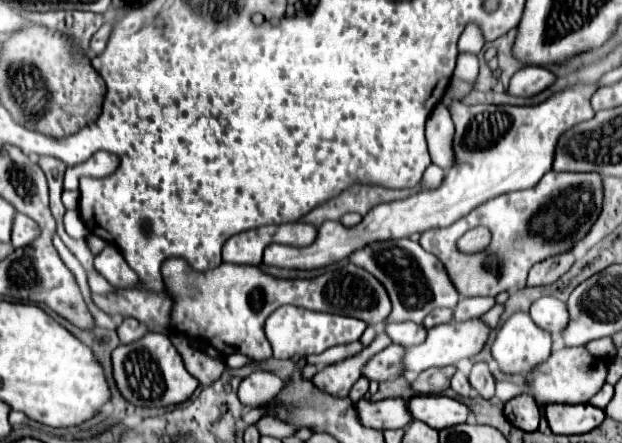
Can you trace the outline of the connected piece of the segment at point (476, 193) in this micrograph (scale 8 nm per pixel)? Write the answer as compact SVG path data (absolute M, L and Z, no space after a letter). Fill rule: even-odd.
M597 82L593 84L575 84L561 92L555 92L551 98L537 106L493 106L493 104L477 104L465 106L455 102L449 112L455 124L453 136L453 154L455 162L445 172L445 178L439 188L421 190L409 198L393 200L387 204L379 204L369 210L361 224L355 228L343 228L339 222L325 222L319 228L317 240L307 248L291 248L283 244L269 244L263 252L263 264L267 266L283 266L283 268L319 268L331 262L347 258L353 250L373 242L373 240L389 240L389 238L405 238L413 232L425 232L437 226L449 226L457 218L463 218L479 204L487 202L493 196L533 188L545 172L553 166L555 146L559 136L573 128L579 122L593 118L593 110L589 106L591 94L597 90Z

